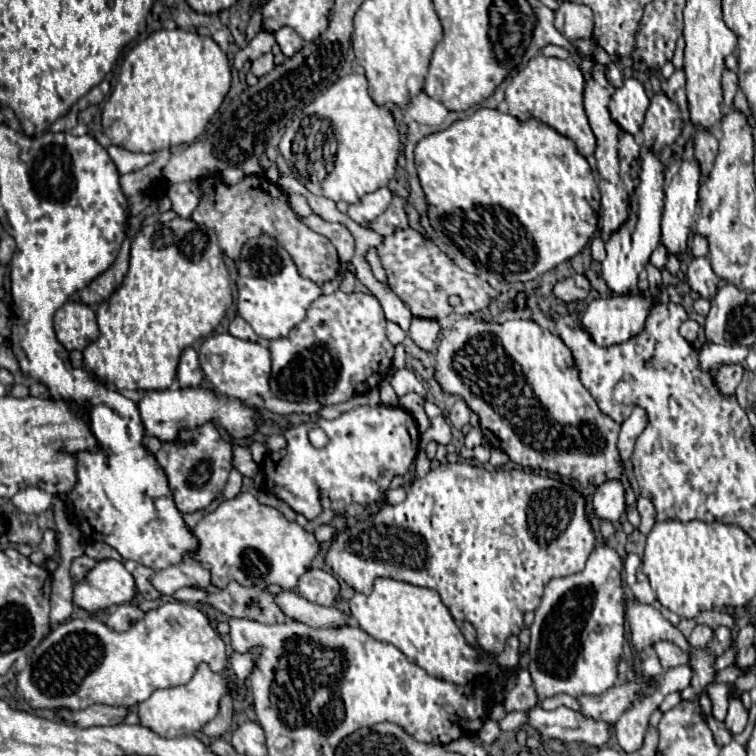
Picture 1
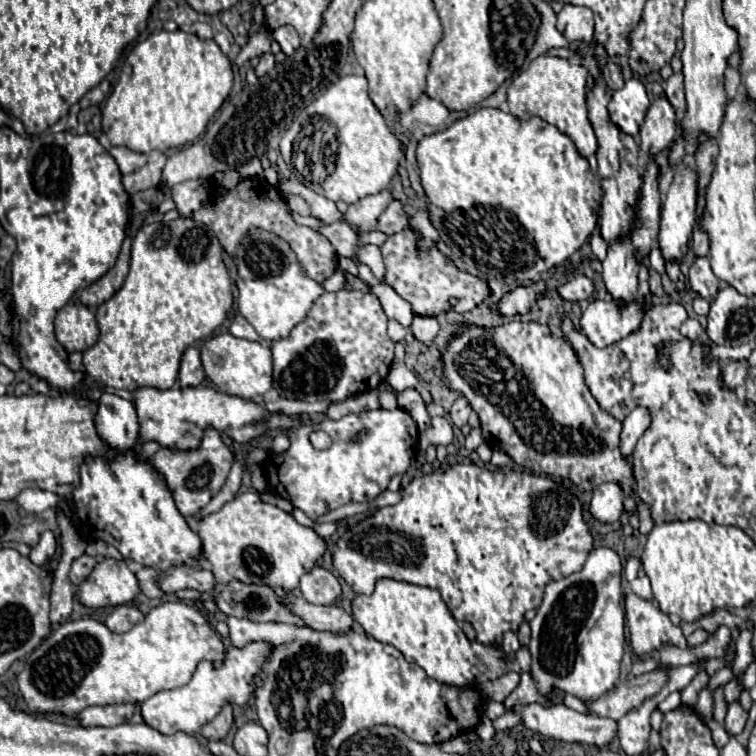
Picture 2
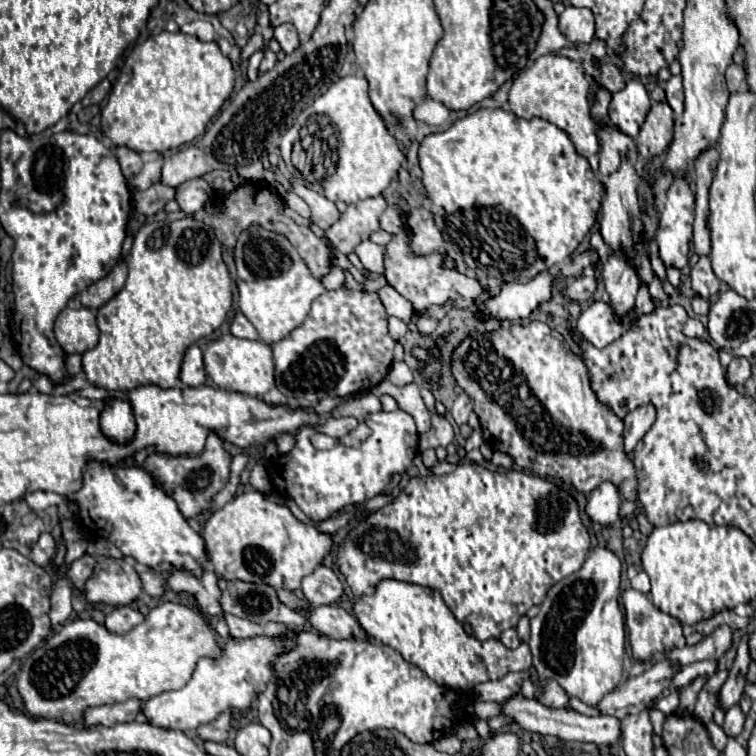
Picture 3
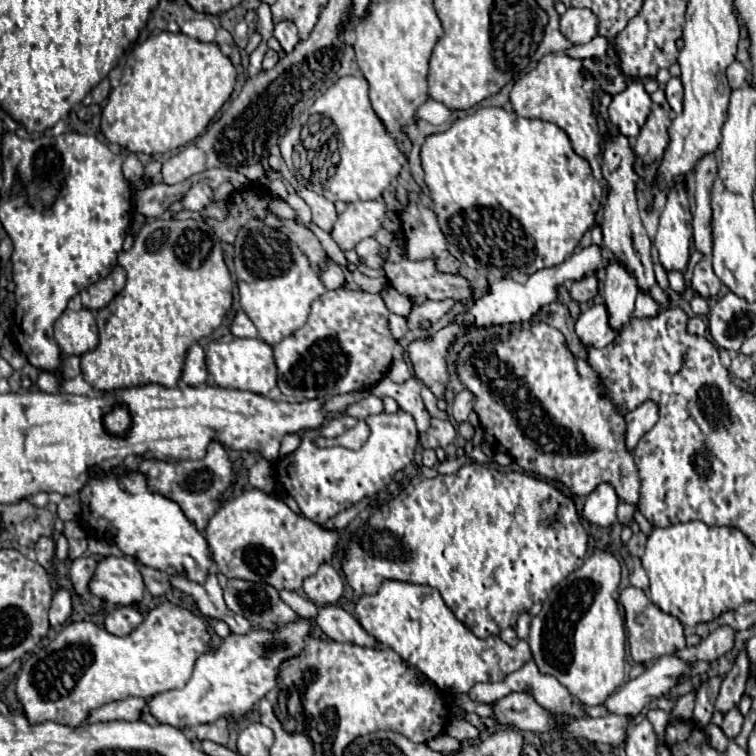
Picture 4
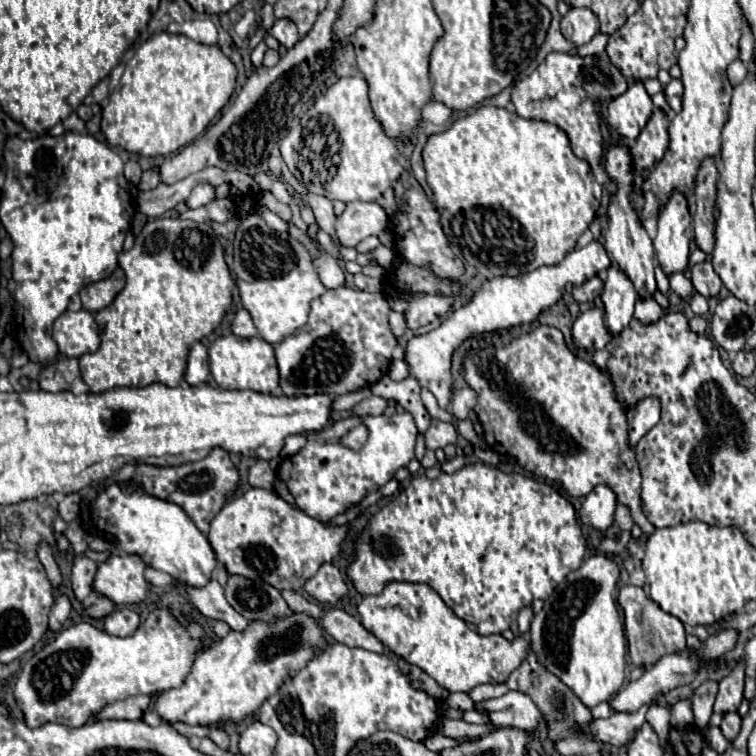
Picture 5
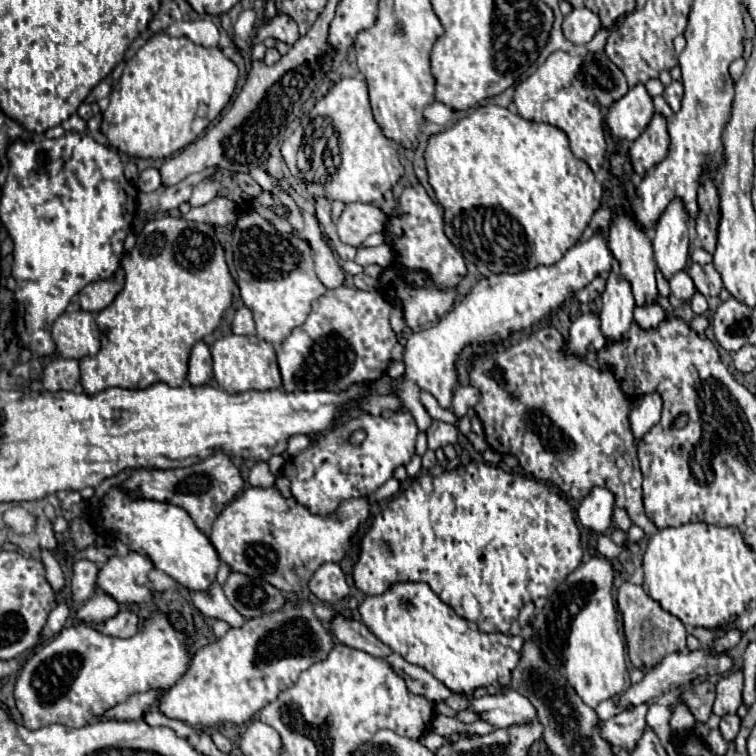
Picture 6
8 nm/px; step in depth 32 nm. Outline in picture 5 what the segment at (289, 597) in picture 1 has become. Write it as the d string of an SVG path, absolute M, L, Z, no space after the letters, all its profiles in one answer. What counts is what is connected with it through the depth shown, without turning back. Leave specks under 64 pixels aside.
M328 608L326 616L320 620L320 624L324 626L326 634L332 636L336 642L356 646L356 648L364 648L364 650L370 650L370 652L380 652L380 654L388 652L386 646L374 634L370 634L362 626L360 620L346 614L344 610Z

